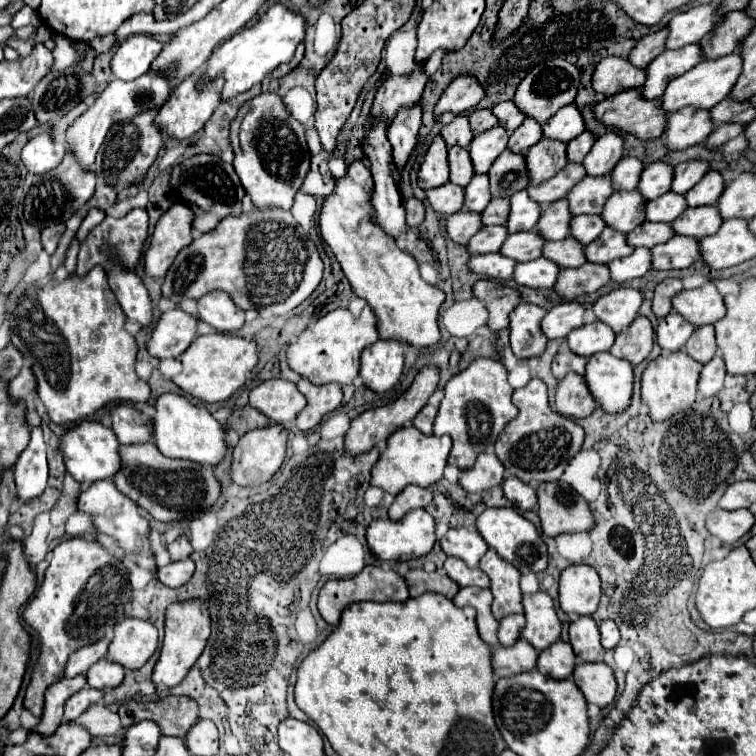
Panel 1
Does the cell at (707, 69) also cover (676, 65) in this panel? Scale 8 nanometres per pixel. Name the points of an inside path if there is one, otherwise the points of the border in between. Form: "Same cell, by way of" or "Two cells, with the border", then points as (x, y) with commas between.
Two cells, with the border (660, 99), (660, 97), (663, 97), (664, 89), (667, 89), (671, 80), (682, 76), (705, 58)

